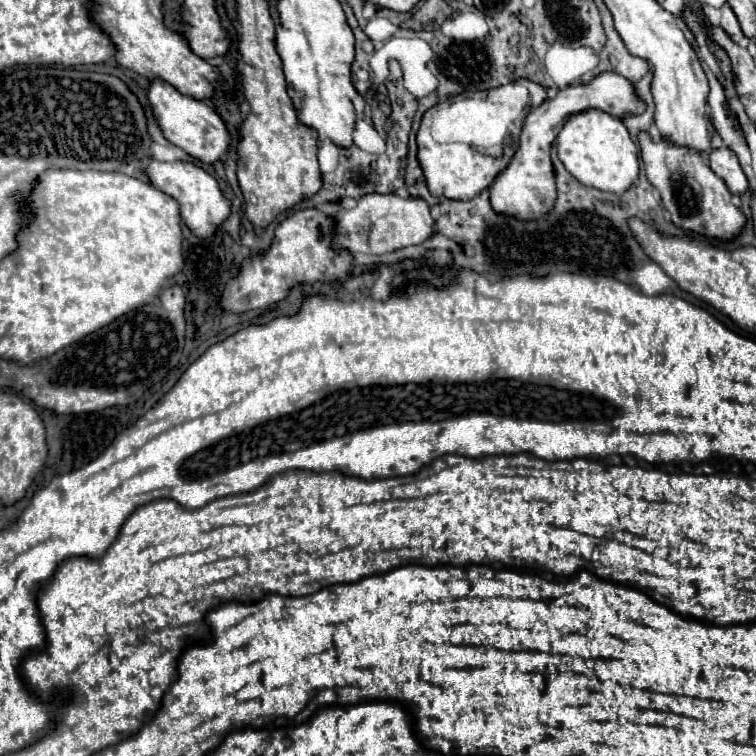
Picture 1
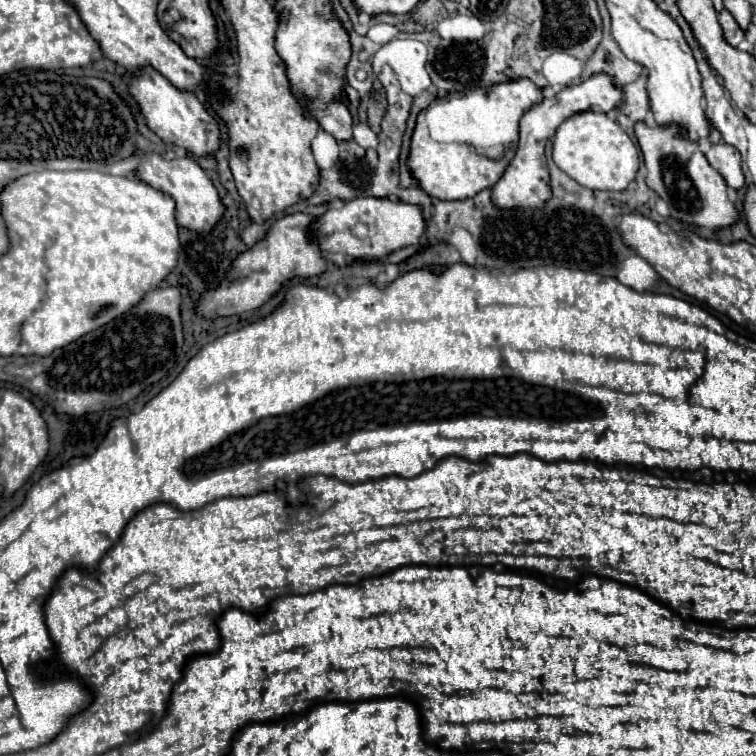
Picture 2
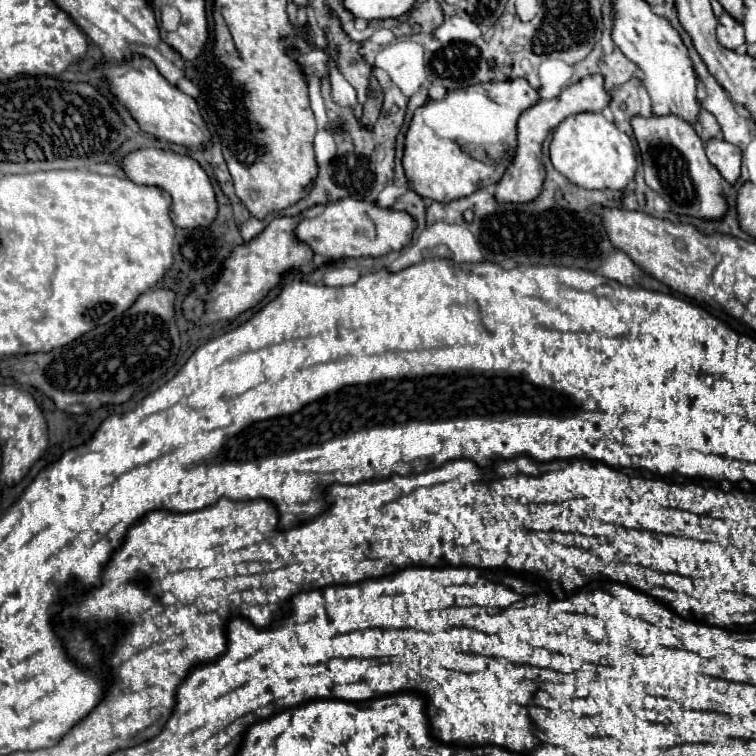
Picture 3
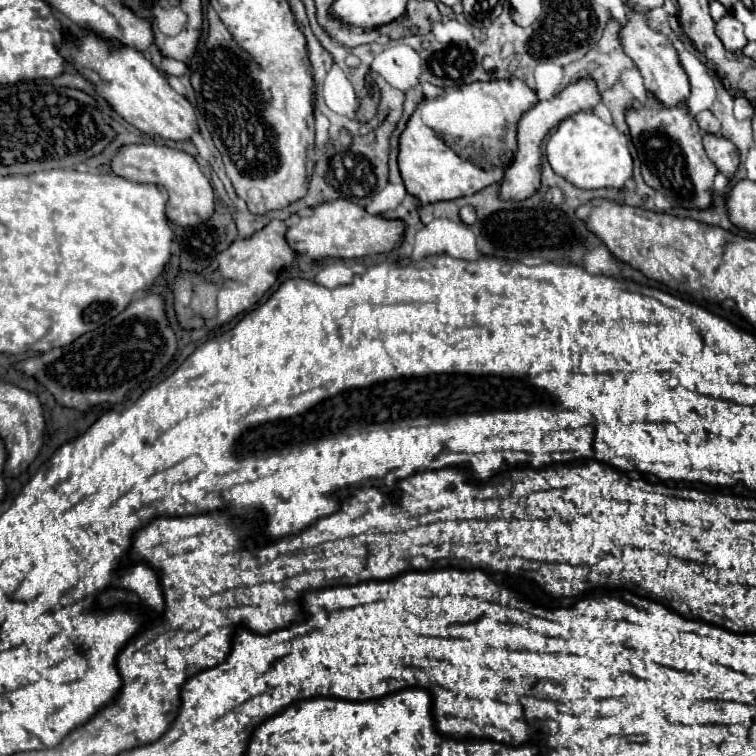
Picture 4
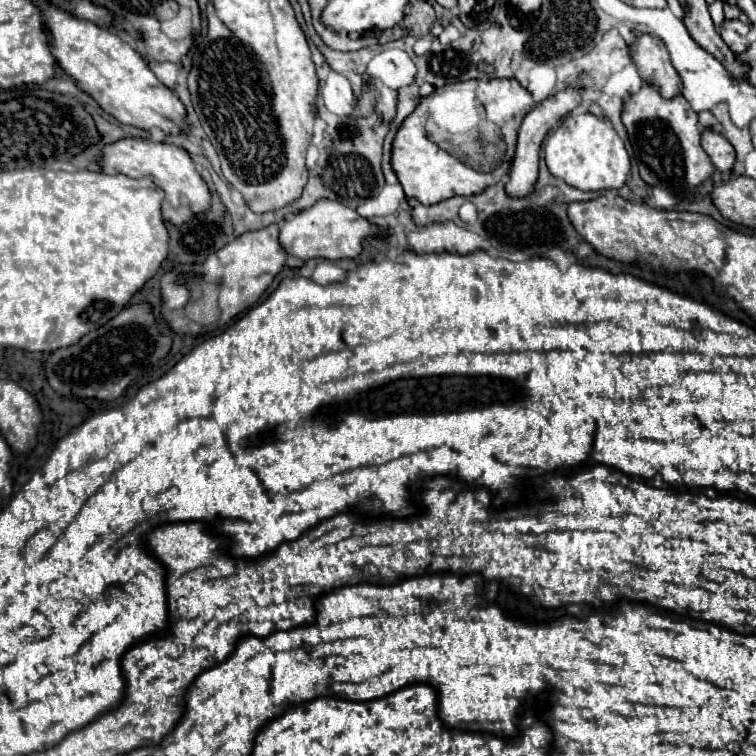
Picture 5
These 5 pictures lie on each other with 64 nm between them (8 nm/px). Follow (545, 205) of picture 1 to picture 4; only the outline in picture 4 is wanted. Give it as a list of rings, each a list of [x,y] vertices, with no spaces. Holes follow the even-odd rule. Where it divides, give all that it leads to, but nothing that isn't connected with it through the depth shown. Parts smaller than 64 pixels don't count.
[[[582,78],[570,86],[566,86],[562,92],[558,92],[552,100],[540,100],[534,108],[524,112],[524,116],[518,122],[518,150],[514,154],[514,162],[504,174],[504,180],[500,182],[500,198],[502,200],[526,200],[528,196],[534,196],[540,188],[540,174],[542,174],[542,160],[540,160],[540,146],[542,138],[558,126],[564,118],[582,112],[592,110],[602,102],[602,96],[598,92],[598,86],[592,78]]]

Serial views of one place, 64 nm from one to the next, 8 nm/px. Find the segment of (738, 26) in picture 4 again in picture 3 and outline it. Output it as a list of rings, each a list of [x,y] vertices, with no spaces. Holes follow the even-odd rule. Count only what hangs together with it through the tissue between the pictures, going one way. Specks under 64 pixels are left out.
[[[722,12],[718,18],[718,40],[730,50],[736,50],[740,44],[744,44],[744,26],[736,22],[728,12]]]

